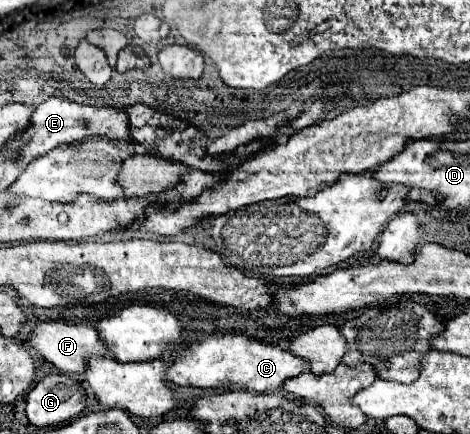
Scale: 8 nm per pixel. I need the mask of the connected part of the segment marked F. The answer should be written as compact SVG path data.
M43 322L33 330L31 346L51 364L55 364L65 374L83 374L85 360L89 356L109 356L107 344L101 340L99 332L91 326L69 326L61 322Z

